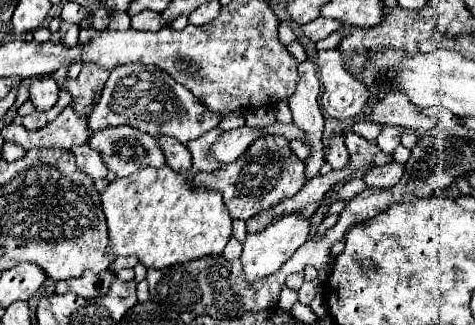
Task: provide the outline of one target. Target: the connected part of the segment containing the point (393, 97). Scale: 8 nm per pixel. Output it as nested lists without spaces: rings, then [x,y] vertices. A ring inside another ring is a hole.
[[[391,92],[379,100],[367,120],[379,122],[383,126],[393,124],[411,130],[431,130],[437,126],[437,120],[429,114],[423,114],[421,108],[415,106],[403,92]]]

